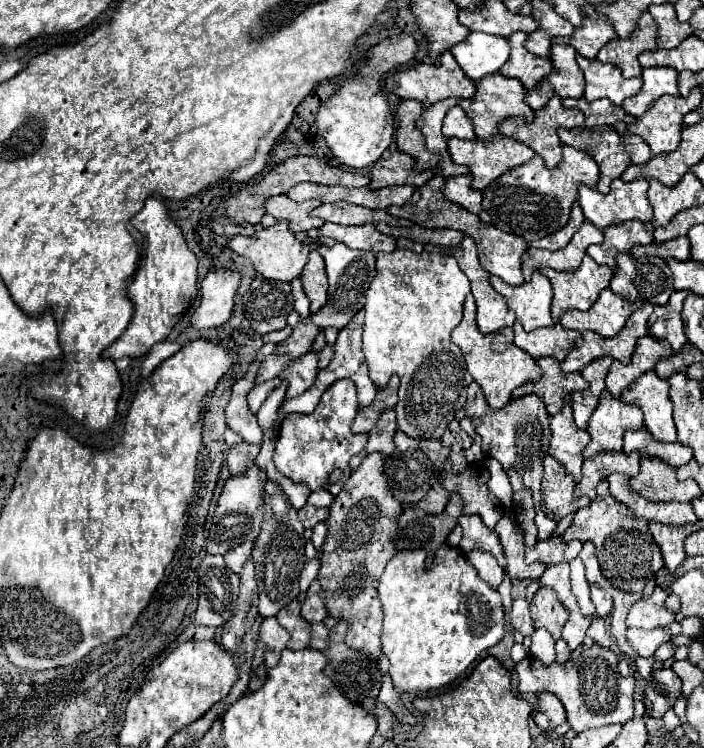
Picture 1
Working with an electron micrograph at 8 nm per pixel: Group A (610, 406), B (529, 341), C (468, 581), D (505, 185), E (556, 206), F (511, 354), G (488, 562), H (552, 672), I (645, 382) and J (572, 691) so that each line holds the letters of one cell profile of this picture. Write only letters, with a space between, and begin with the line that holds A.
A
B
C
D E
F
G
H J
I

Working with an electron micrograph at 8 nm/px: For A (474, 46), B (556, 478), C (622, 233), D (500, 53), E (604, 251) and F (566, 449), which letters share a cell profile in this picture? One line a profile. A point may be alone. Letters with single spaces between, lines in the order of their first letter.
A D
B
C E
F

